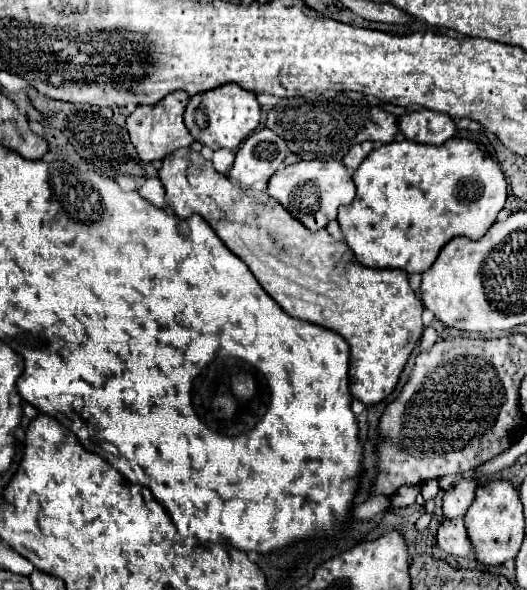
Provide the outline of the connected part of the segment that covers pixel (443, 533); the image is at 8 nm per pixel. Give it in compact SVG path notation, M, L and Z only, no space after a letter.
M444 520L438 528L436 542L450 556L466 558L466 556L474 554L472 542L468 538L468 532L466 532L466 526L462 520Z

